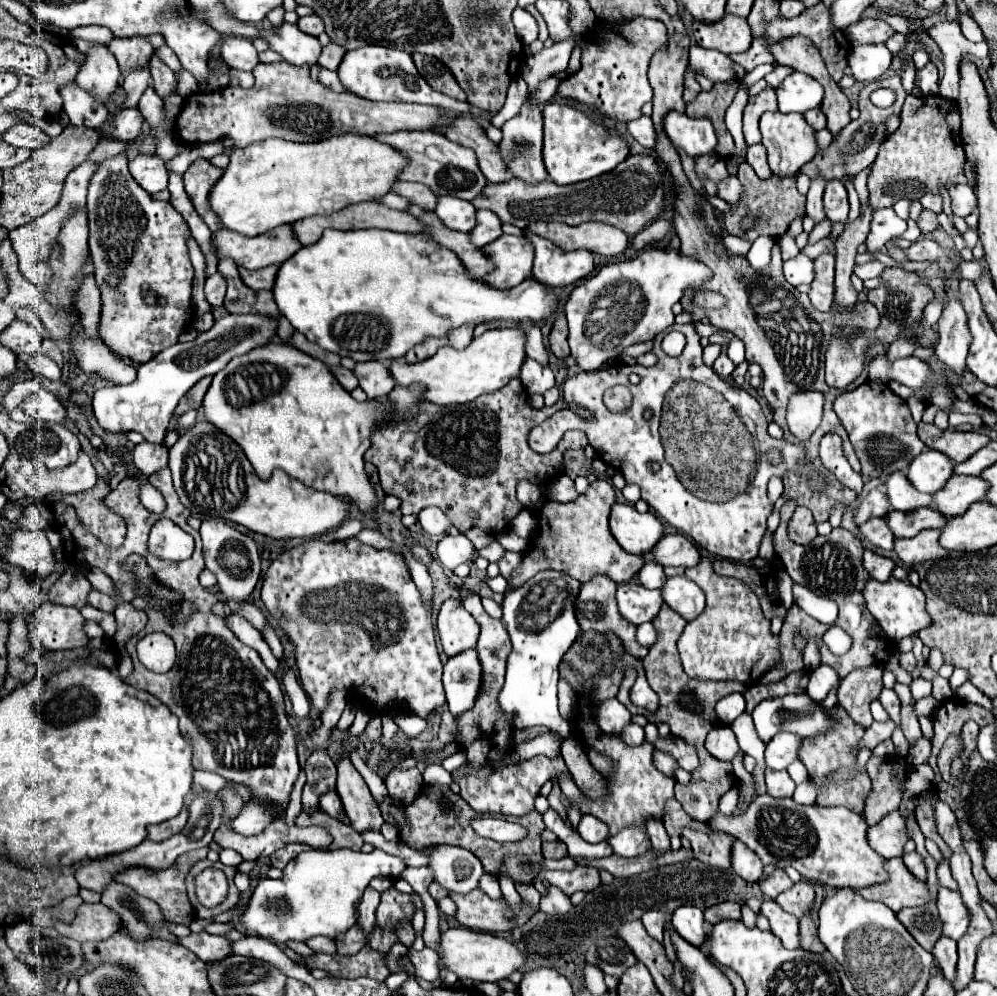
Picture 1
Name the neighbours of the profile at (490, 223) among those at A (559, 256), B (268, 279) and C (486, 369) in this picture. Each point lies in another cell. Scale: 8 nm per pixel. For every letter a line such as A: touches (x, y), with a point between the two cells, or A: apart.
A: apart
B: apart
C: apart

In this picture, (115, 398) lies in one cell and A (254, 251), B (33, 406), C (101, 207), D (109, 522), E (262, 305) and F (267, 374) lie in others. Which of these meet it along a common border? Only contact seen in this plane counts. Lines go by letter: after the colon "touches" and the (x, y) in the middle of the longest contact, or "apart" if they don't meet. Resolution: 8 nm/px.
A: apart
B: apart
C: touches (159, 352)
D: apart
E: touches (255, 312)
F: touches (238, 356)

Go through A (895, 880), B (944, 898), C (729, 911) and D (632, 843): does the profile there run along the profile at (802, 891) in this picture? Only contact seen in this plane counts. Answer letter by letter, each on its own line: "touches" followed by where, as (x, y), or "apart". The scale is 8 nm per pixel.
A: apart
B: apart
C: apart
D: apart

